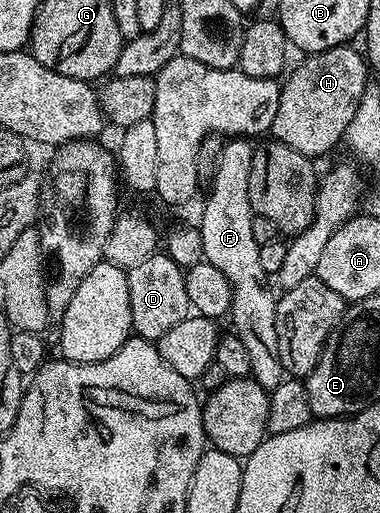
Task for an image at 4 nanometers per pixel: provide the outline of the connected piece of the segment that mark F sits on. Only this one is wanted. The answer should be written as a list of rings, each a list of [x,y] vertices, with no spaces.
[[[231,138],[224,143],[217,170],[212,178],[203,217],[197,227],[203,243],[203,260],[217,267],[231,287],[229,319],[233,335],[241,338],[249,354],[250,379],[265,389],[277,387],[285,378],[281,350],[277,342],[276,293],[267,289],[268,277],[261,270],[261,254],[257,238],[253,238],[251,203],[249,202],[249,170],[255,149],[247,138]]]

